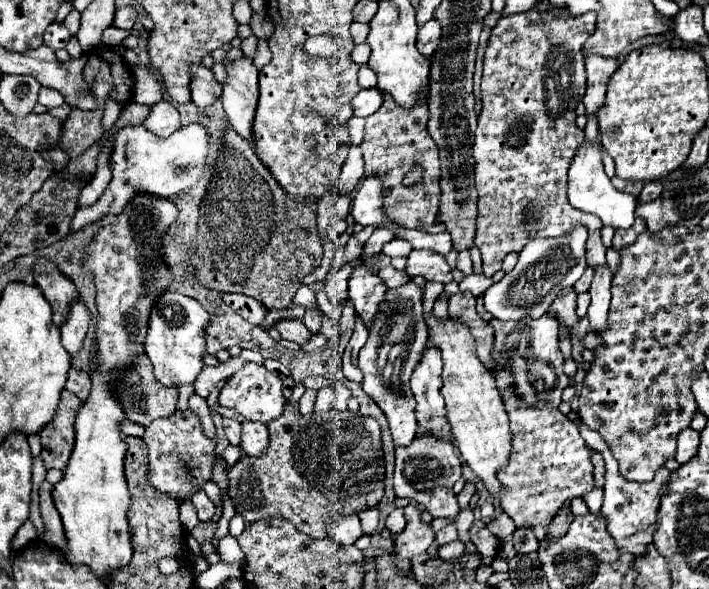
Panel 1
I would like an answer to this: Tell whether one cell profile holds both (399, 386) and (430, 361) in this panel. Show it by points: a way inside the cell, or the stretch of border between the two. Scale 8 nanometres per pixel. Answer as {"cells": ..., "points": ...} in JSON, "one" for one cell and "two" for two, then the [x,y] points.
{"cells":"two","points":[[420,431],[416,419],[417,401],[410,387],[410,379],[415,369],[416,361],[419,361],[420,353],[428,345]]}

